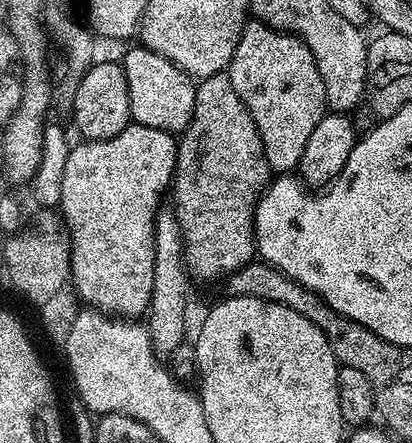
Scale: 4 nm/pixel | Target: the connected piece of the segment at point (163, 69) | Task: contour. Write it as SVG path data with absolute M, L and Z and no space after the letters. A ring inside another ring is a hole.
M143 47L135 48L122 57L132 121L173 135L183 133L194 111L197 82L183 73L177 65L170 63L170 59Z

